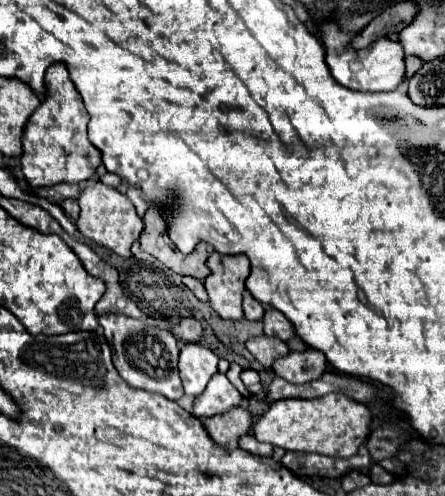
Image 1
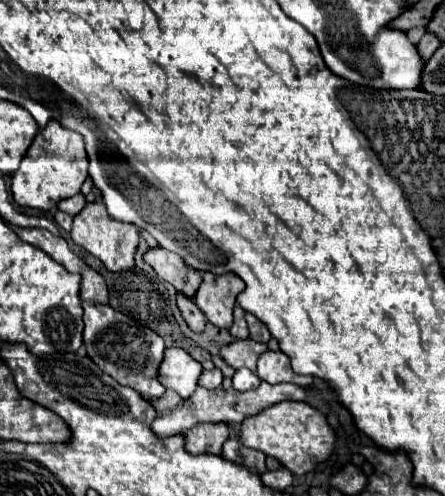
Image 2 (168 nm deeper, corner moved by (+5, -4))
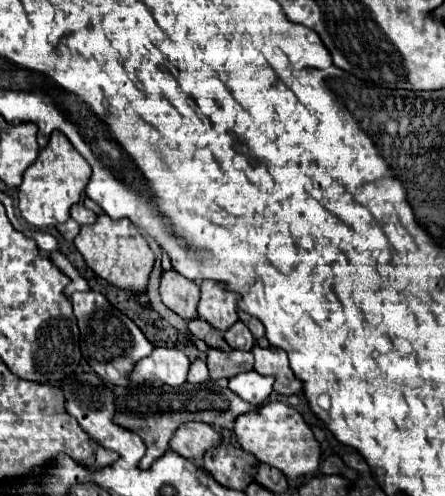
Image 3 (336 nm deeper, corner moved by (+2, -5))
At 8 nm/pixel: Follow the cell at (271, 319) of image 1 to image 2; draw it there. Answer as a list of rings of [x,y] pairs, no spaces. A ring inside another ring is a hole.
[[[247,314],[247,322],[249,322],[249,338],[251,340],[261,342],[261,344],[267,344],[271,340],[271,334],[269,334],[269,328],[265,322],[261,322],[253,314]]]

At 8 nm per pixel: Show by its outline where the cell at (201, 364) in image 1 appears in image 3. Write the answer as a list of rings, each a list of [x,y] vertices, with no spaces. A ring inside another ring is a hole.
[[[156,347],[148,357],[140,359],[134,365],[134,371],[128,373],[130,383],[150,383],[162,381],[170,387],[186,383],[190,361],[180,349]]]

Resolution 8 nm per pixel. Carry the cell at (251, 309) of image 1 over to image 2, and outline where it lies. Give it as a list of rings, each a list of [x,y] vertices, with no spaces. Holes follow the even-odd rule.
[[[241,306],[235,308],[235,322],[233,322],[233,326],[229,328],[229,332],[231,332],[235,338],[239,338],[239,340],[243,340],[243,338],[249,336],[249,332],[247,332],[247,320],[245,320],[245,310],[243,310]]]

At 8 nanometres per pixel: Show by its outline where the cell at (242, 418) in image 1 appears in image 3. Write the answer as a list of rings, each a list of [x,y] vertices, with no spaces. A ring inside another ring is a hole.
[[[184,423],[180,429],[176,429],[172,441],[170,441],[170,451],[178,453],[180,457],[188,459],[202,459],[204,453],[222,441],[220,433],[216,433],[210,425],[206,423]]]

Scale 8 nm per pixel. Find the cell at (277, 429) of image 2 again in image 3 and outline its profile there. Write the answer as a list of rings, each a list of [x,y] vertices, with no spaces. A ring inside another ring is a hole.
[[[268,401],[258,411],[248,411],[236,417],[234,433],[240,447],[252,453],[260,463],[268,463],[280,469],[288,479],[314,473],[320,463],[320,445],[312,435],[312,429],[304,423],[302,415],[278,401]]]

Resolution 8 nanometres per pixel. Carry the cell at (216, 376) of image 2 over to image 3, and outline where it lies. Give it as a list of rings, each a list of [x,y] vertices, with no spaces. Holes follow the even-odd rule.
[[[194,359],[192,361],[190,373],[188,373],[188,381],[194,383],[194,385],[208,381],[208,369],[206,369],[206,363],[202,359]]]

